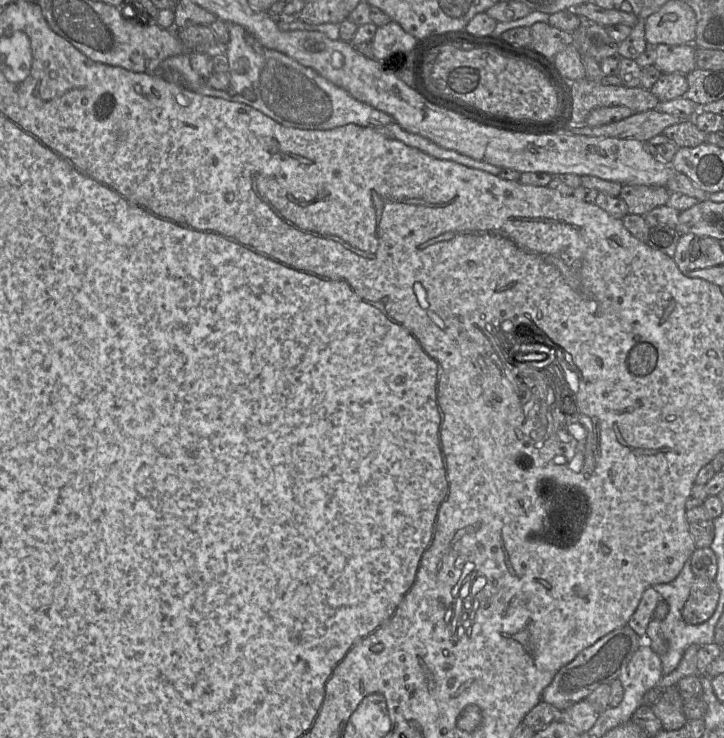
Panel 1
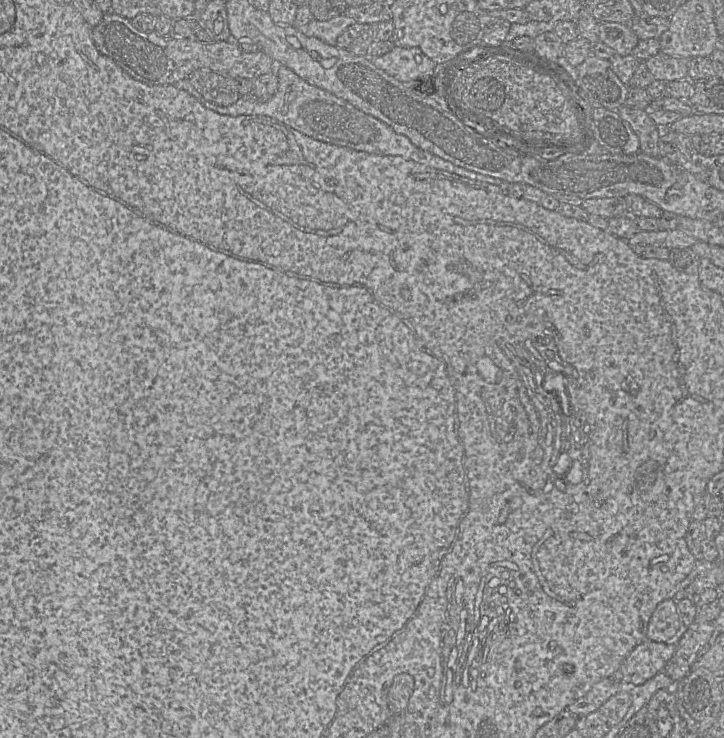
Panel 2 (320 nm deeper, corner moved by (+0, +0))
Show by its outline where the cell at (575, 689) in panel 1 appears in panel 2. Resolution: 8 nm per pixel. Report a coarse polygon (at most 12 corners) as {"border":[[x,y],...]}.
{"border":[[645,639],[611,677],[626,687],[664,670],[675,641]]}

